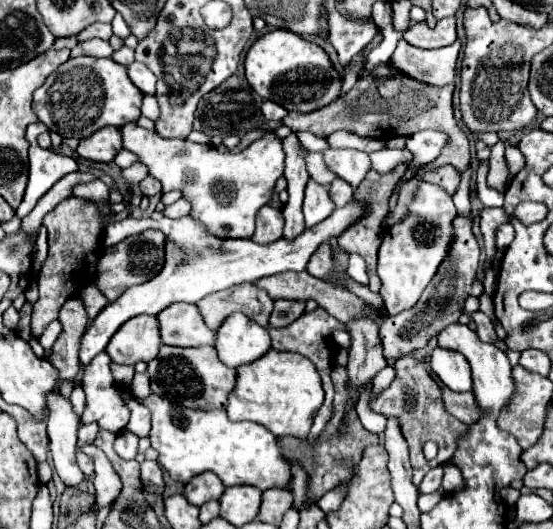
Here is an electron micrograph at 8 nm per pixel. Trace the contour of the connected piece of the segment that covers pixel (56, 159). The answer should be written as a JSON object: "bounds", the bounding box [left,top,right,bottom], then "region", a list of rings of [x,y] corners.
{"bounds":[16,123,78,219],"region":[[[42,123],[28,125],[26,139],[30,143],[30,179],[24,191],[24,199],[16,209],[16,215],[24,219],[36,205],[36,201],[64,175],[78,171],[78,163],[72,157],[64,157],[56,151],[48,151],[38,147],[38,135],[42,135],[46,127]]]}

